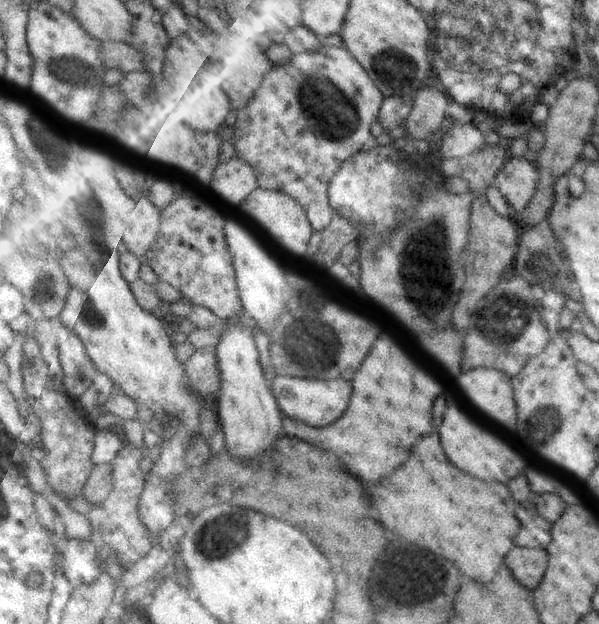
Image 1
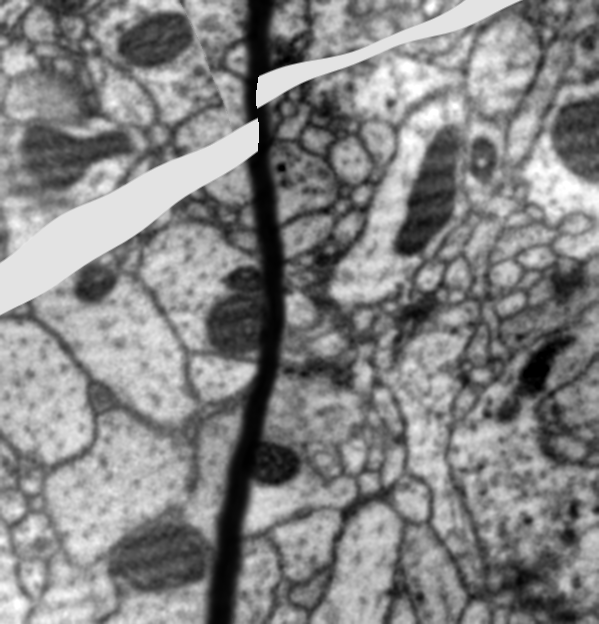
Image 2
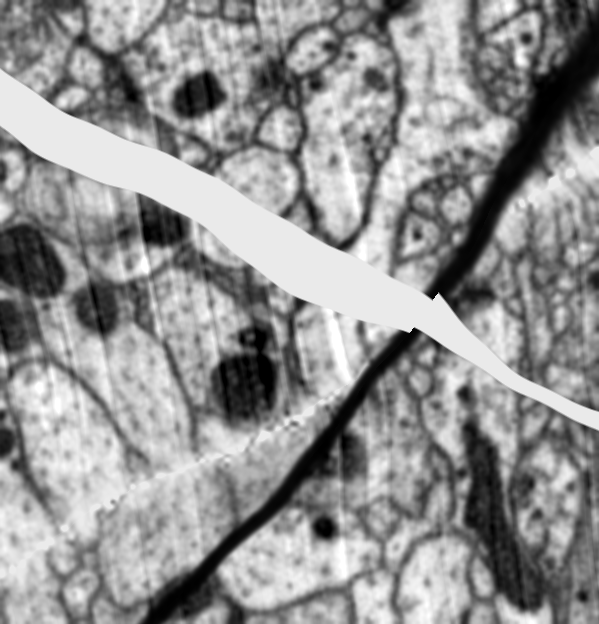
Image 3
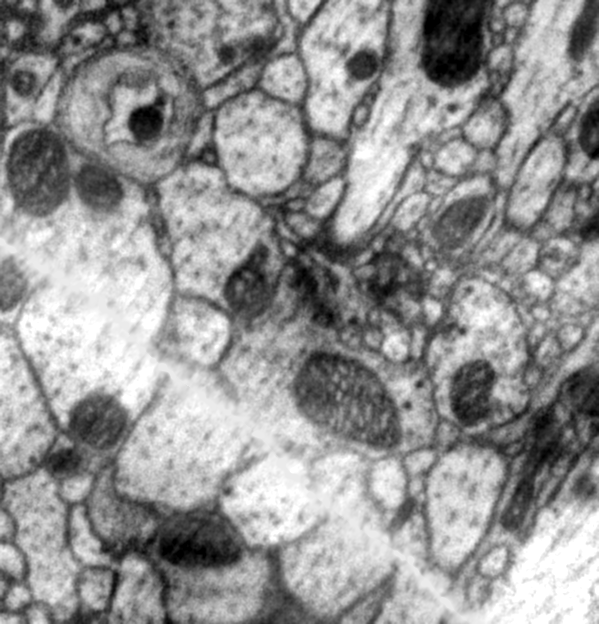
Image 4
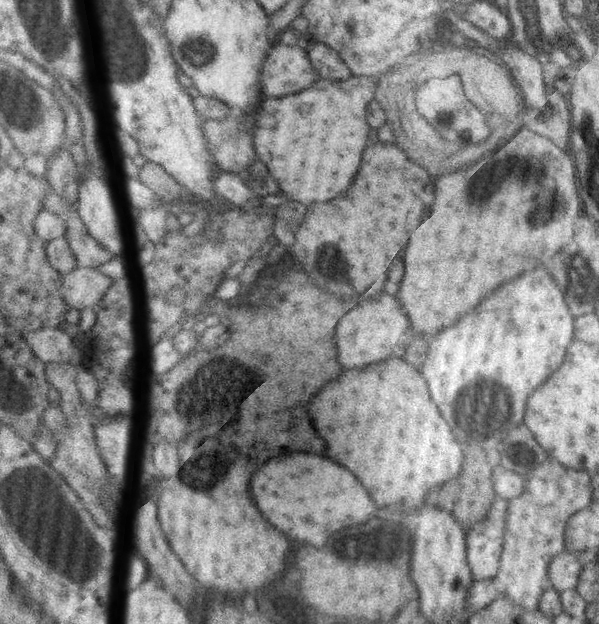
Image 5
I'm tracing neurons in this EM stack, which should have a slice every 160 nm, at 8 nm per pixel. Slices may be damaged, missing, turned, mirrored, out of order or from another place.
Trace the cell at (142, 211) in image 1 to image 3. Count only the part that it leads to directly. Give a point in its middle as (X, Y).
(457, 207)

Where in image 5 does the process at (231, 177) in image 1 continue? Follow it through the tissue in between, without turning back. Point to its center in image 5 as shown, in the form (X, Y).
(286, 72)

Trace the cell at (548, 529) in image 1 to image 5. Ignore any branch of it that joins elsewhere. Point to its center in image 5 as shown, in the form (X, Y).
(485, 542)

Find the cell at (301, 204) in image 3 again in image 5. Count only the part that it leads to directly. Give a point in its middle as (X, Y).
(229, 140)

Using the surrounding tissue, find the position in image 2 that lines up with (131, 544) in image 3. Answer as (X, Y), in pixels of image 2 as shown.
(94, 481)

